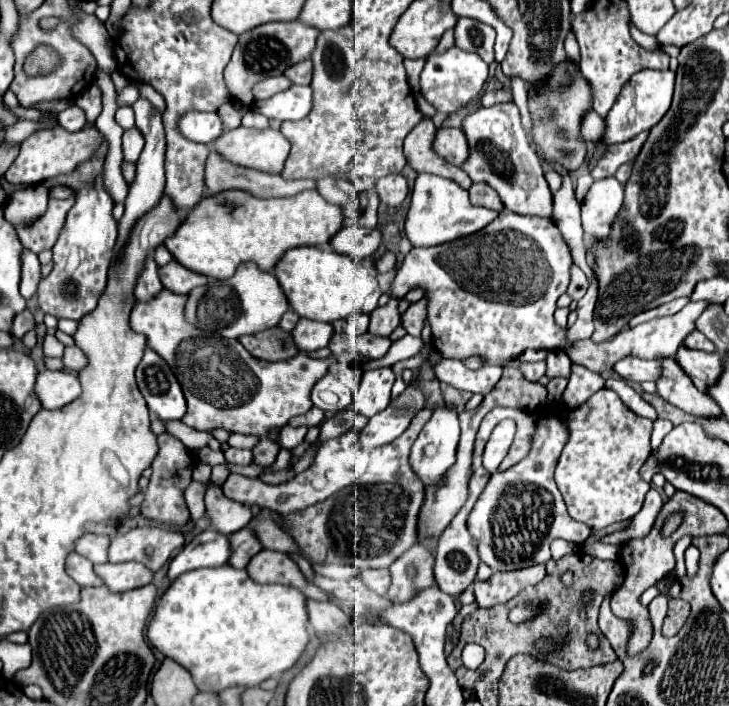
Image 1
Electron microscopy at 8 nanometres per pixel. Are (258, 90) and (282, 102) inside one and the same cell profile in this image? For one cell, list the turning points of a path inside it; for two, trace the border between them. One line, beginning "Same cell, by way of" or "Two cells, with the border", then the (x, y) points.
Two cells, with the border (254, 100), (269, 99), (269, 97), (272, 97), (273, 95), (280, 93), (281, 91), (286, 91), (292, 84)

